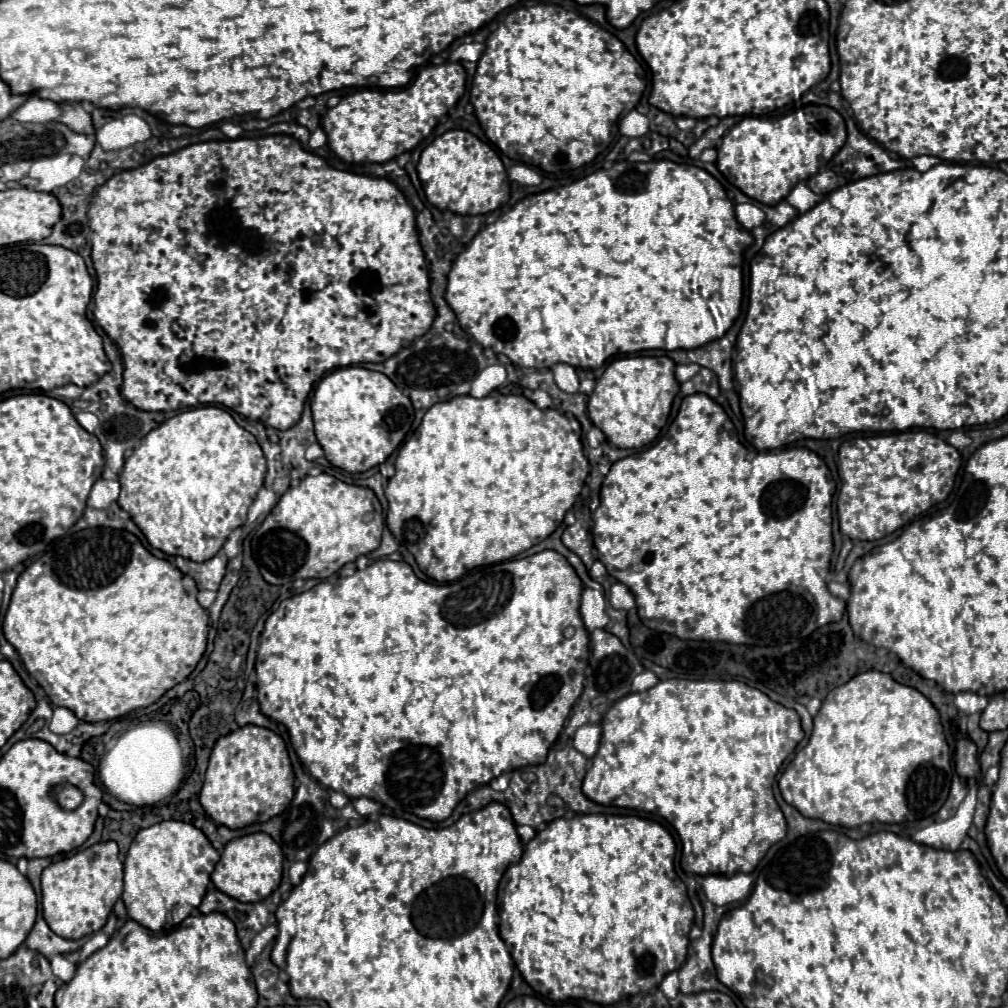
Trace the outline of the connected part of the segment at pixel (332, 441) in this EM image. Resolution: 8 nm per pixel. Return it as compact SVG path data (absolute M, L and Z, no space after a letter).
M361 366L329 372L313 392L311 412L315 436L325 450L325 458L351 474L383 464L413 426L411 400L385 374Z

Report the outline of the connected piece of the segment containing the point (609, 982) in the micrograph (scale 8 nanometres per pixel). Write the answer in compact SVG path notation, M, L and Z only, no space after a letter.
M587 814L587 816L575 816L575 818L559 818L551 824L547 824L545 830L537 832L537 836L525 846L525 854L521 862L515 866L509 866L499 882L499 896L497 896L497 908L499 908L499 936L507 944L509 954L515 960L517 970L525 978L525 982L545 1000L551 1002L567 1002L567 1000L589 1000L599 1006L611 1006L623 996L635 996L635 994L649 994L657 990L663 982L663 978L669 972L675 972L683 966L687 958L689 948L689 930L693 924L693 906L687 898L685 884L677 878L673 870L673 854L675 854L675 842L671 834L657 822L643 820L639 816L607 816L607 814Z

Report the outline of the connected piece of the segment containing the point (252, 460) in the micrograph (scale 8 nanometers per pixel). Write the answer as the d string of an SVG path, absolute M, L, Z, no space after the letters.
M199 406L199 408L191 408L191 410L185 410L185 412L179 412L177 416L165 420L161 426L153 428L153 430L141 440L139 448L135 448L133 454L125 460L125 468L123 468L123 472L119 474L121 494L119 494L119 500L117 500L117 502L119 502L119 506L121 506L125 512L129 512L129 516L133 518L133 522L139 526L139 530L145 534L145 538L149 540L149 544L151 544L153 548L157 548L157 550L161 550L161 552L165 552L165 554L169 554L169 556L177 556L177 554L179 554L179 556L183 556L183 558L187 558L187 560L193 560L193 562L205 562L205 560L211 560L211 558L223 548L227 536L229 536L235 528L239 528L239 526L245 524L245 520L247 520L247 510L249 510L249 506L253 504L253 500L255 500L259 488L263 486L265 474L267 474L267 464L265 464L265 458L263 458L263 452L261 452L257 440L255 440L249 432L245 432L245 430L235 422L235 418L233 418L227 410L223 410L223 408L219 408L219 406Z

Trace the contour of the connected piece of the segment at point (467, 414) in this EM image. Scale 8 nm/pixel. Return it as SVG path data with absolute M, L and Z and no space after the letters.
M517 394L499 396L499 398L491 398L491 396L487 396L487 398L473 398L473 396L451 398L447 402L435 404L431 410L427 410L421 426L401 446L397 460L395 460L395 476L389 480L389 486L385 490L385 496L389 502L387 526L389 526L391 534L397 538L397 542L403 544L415 556L415 560L425 576L429 576L437 582L453 582L477 566L489 566L489 564L497 564L503 560L511 560L517 554L529 550L531 546L543 542L549 534L553 534L555 528L563 522L567 510L575 504L575 500L585 484L587 474L589 474L589 460L583 454L581 426L577 424L577 420L573 416L569 418L553 408L541 410L525 396L517 396Z

